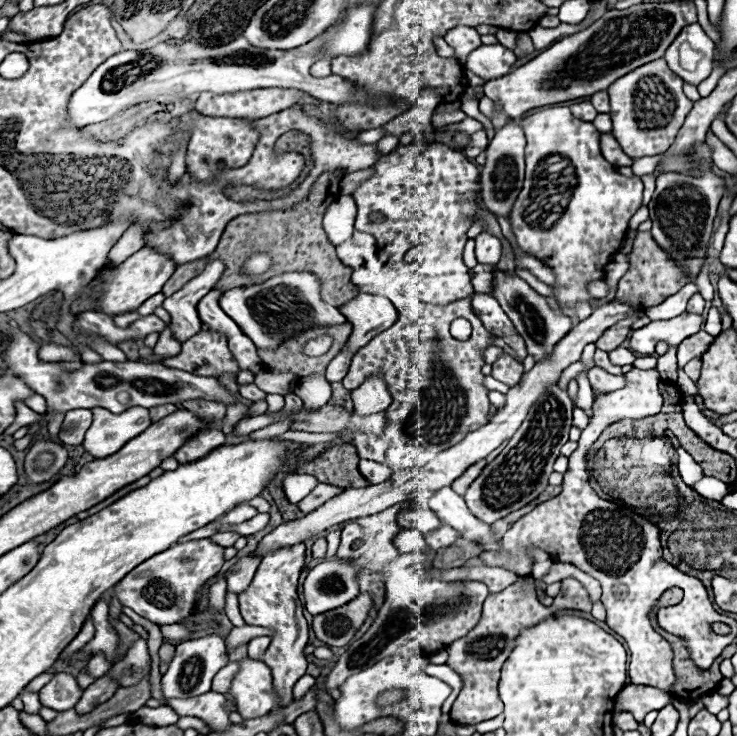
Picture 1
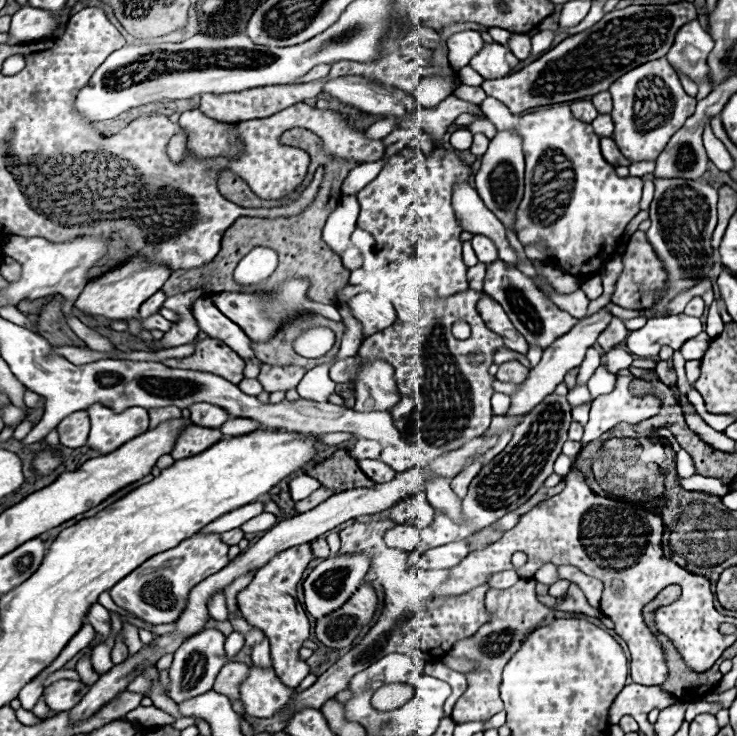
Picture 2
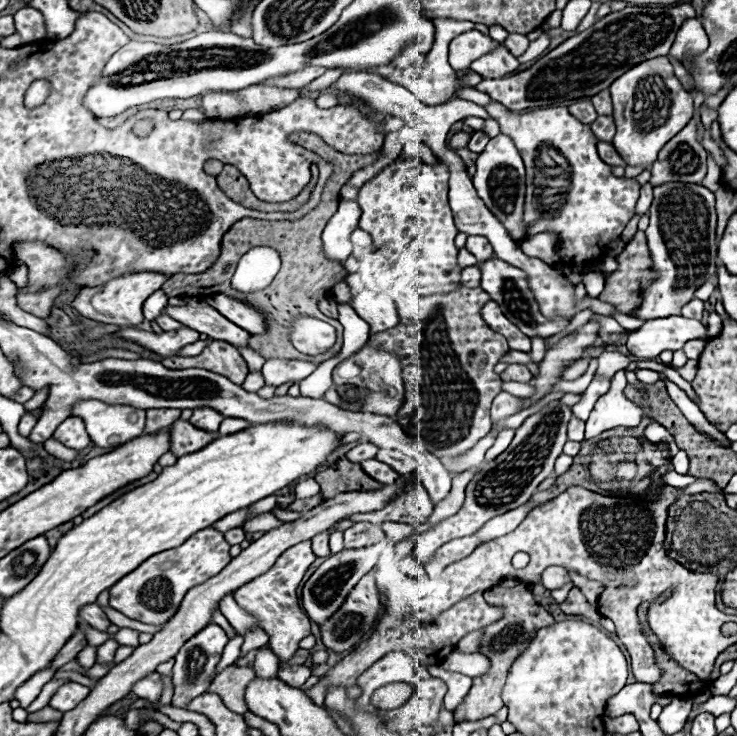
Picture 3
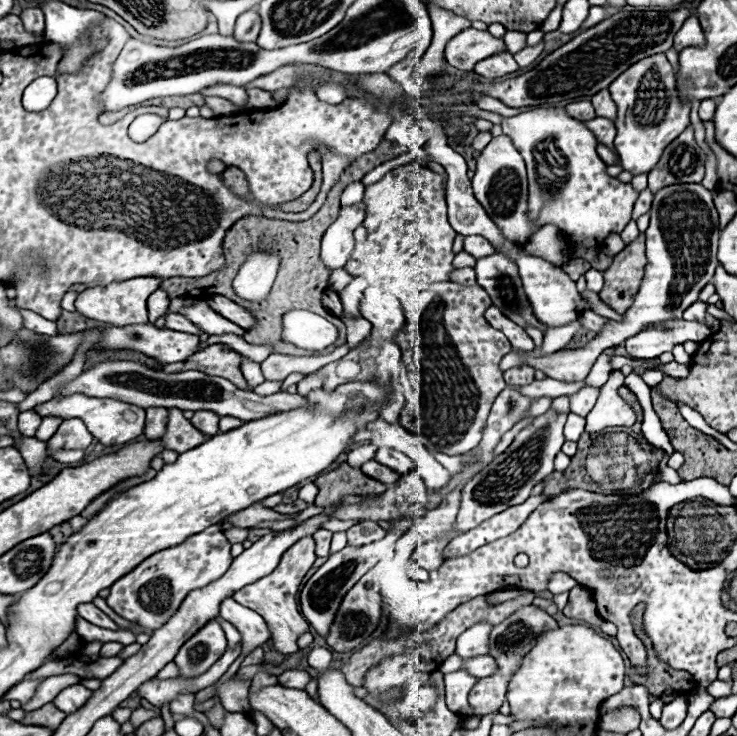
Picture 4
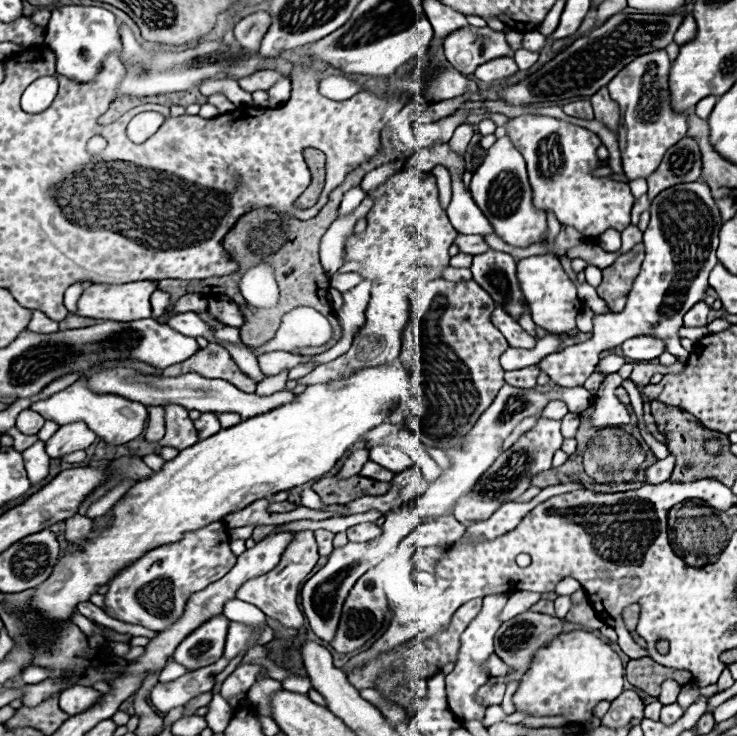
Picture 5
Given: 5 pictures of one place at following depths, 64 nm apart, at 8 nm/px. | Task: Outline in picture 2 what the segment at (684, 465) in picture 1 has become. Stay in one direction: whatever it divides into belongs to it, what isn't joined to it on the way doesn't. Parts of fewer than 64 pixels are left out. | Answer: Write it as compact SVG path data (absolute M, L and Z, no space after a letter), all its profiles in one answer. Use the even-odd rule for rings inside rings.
M678 450L676 468L678 468L678 476L680 476L680 478L690 478L690 476L696 474L694 462L692 462L692 458L690 458L690 454L688 454L686 450Z

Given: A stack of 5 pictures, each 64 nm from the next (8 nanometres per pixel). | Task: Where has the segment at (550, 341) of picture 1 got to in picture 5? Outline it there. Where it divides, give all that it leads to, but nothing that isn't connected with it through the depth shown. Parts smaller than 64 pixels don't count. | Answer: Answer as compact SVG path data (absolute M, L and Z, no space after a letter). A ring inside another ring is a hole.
M488 250L474 256L470 270L474 280L492 296L492 300L514 320L520 320L526 302L516 278L516 260L506 252Z

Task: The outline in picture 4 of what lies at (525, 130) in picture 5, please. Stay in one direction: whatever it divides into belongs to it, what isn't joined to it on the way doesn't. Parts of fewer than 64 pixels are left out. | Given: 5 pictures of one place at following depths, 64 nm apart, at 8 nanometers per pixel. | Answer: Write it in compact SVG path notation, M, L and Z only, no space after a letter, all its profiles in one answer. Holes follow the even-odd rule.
M538 108L522 112L518 116L502 118L502 130L512 138L514 146L524 156L528 178L527 214L536 226L554 224L564 236L572 240L576 248L586 250L600 250L610 234L620 234L624 230L624 226L632 218L632 208L638 192L632 188L632 184L624 184L618 178L606 174L608 166L596 154L598 140L580 120L568 116L564 108Z

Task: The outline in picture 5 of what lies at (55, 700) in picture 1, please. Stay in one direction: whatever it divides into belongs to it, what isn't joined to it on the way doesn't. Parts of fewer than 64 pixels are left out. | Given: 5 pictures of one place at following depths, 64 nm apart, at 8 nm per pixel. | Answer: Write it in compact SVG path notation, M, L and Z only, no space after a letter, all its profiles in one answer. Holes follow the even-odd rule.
M76 684L76 686L70 686L70 688L66 688L66 690L60 692L58 704L60 704L60 708L62 708L66 714L74 716L74 714L78 714L78 712L88 710L88 708L98 700L98 696L100 696L98 690L94 690L94 688L90 688L90 686L80 686L80 684Z

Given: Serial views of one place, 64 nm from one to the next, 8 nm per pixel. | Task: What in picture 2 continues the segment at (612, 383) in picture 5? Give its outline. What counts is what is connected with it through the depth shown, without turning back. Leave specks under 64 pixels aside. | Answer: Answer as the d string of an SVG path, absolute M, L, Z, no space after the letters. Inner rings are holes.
M618 376L618 386L604 396L598 396L590 408L590 420L584 426L584 436L580 440L586 446L590 440L596 440L600 434L616 426L618 422L638 424L660 412L662 402L654 394L634 396L630 392L630 382L636 376Z

